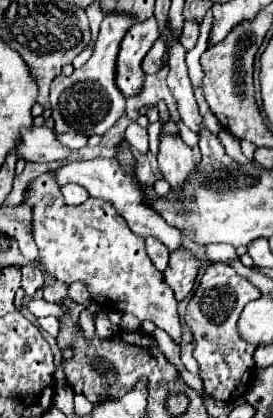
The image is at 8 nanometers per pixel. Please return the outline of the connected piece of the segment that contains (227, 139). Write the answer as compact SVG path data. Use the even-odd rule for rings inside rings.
M227 129L222 130L218 137L225 148L226 153L236 162L239 162L241 165L249 162L252 163L253 160L246 160L241 151L240 143L241 141L232 135Z

